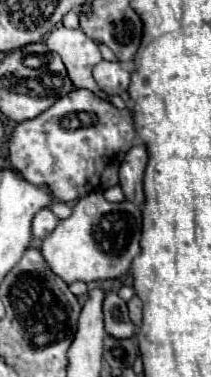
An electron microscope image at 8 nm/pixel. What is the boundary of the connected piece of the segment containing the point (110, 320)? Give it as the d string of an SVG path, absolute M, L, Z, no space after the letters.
M114 292L106 294L106 300L104 300L104 322L106 322L108 336L118 338L118 340L132 338L134 332L136 332L136 326L128 318L126 302Z

